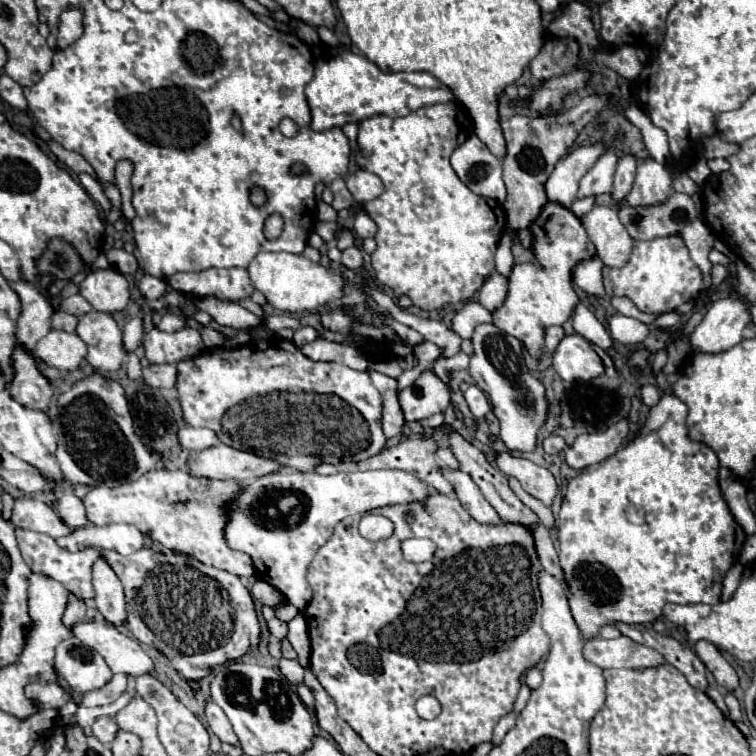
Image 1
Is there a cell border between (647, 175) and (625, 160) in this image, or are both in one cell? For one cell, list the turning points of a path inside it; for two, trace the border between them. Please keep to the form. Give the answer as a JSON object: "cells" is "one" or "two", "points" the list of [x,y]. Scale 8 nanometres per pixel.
{"cells":"two","points":[[624,203],[625,198],[630,194],[630,191],[634,186],[639,160]]}

